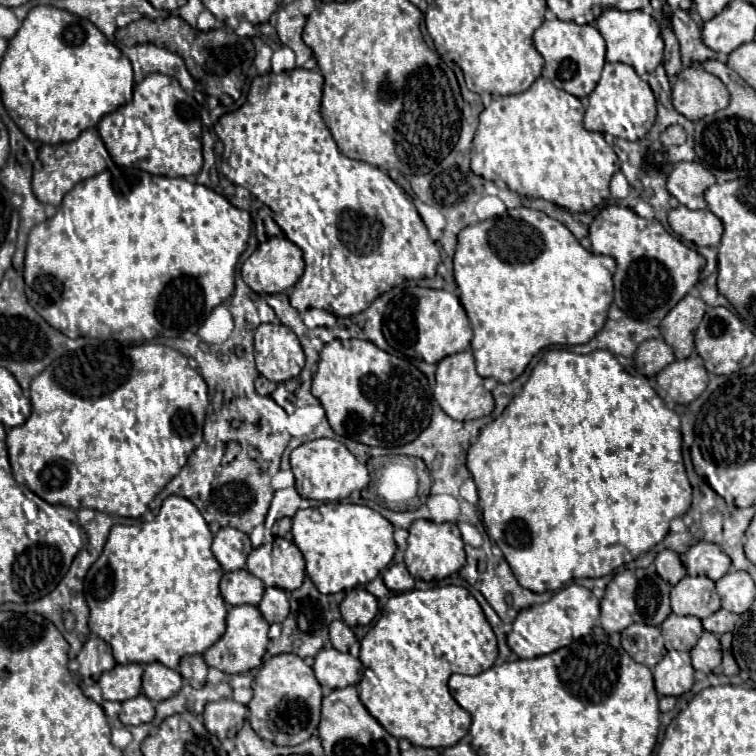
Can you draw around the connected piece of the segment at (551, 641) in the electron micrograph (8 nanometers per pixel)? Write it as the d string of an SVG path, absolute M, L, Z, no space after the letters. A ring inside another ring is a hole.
M571 584L553 594L549 602L519 612L519 616L513 622L513 630L507 634L507 644L519 658L535 658L551 654L563 646L569 646L573 640L587 636L595 626L597 616L599 616L599 600L593 596L593 592L579 584Z

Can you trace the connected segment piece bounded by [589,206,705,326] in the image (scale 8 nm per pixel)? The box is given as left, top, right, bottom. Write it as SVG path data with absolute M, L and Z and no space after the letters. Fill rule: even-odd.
M625 206L603 208L589 226L589 238L595 254L613 256L617 262L613 304L629 318L655 326L697 284L701 266L705 266L705 258L671 236L659 220L645 220Z

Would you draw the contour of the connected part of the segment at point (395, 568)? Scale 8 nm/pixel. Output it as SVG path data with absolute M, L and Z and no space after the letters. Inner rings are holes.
M403 562L391 564L391 566L383 572L383 580L385 580L385 586L387 586L391 592L407 592L407 590L413 590L413 588L415 588L415 580L413 580L413 576L407 572L407 568L405 568Z

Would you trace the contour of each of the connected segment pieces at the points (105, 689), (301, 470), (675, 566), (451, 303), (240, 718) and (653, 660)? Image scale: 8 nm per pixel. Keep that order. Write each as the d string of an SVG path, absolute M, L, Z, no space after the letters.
M117 664L109 672L103 672L99 678L103 700L125 702L129 698L135 698L141 690L141 674L141 664Z
M319 438L301 444L291 452L291 470L295 474L295 488L303 498L311 500L343 500L353 490L363 490L369 484L367 466L361 464L341 442Z
M673 550L659 552L657 558L655 558L655 568L657 568L659 576L663 580L667 580L669 584L677 584L687 574L687 570L685 570L679 554L673 552Z
M407 286L397 296L393 296L393 300L385 308L383 336L399 354L437 364L445 356L467 350L473 334L467 314L455 294L445 290Z
M219 700L209 702L203 710L203 722L205 728L217 736L219 740L235 736L247 716L247 706L235 702L235 700Z
M631 624L621 632L621 644L625 652L639 664L653 668L665 656L665 640L657 626Z

